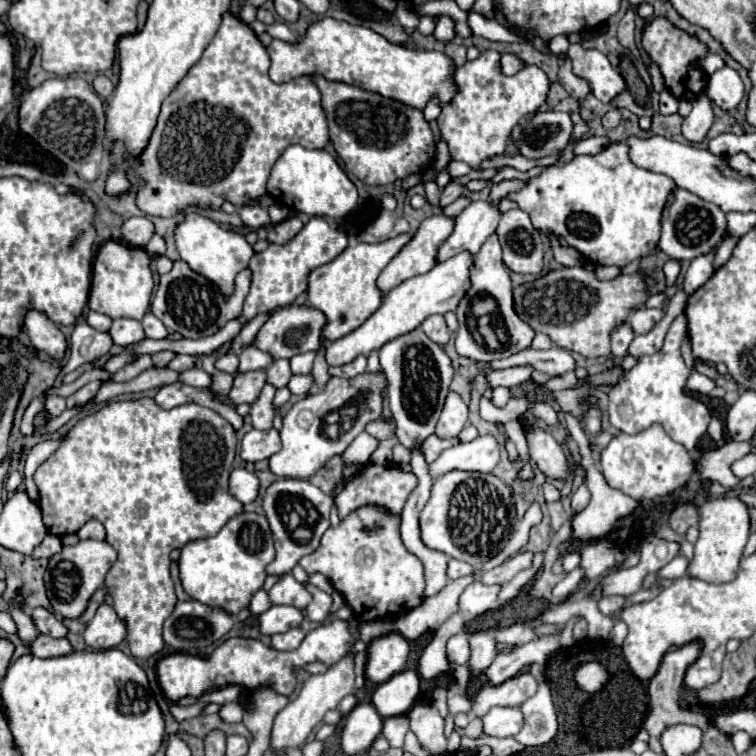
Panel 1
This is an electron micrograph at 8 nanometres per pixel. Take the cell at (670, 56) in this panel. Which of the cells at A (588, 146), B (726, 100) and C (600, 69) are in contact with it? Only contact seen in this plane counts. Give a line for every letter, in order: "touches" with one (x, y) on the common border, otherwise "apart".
A: apart
B: touches (705, 84)
C: apart

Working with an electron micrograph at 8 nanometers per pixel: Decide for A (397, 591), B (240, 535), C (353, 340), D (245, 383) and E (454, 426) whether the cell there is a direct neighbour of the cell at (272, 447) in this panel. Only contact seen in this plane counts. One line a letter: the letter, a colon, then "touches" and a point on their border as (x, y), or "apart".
A: apart
B: apart
C: apart
D: apart
E: apart

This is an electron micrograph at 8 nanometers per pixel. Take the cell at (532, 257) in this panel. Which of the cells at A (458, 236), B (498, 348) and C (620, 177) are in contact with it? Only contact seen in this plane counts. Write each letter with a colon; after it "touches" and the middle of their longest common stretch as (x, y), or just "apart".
A: touches (498, 223)
B: touches (501, 252)
C: touches (531, 221)

